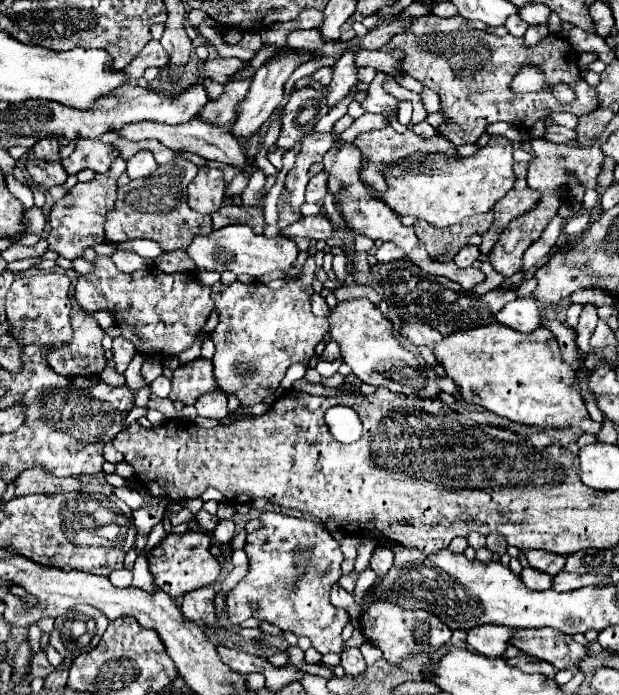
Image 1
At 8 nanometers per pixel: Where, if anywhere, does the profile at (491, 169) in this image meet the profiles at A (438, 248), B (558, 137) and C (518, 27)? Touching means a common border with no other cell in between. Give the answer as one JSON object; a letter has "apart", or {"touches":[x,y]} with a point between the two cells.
{"A":{"touches":[471,215]},"B":"apart","C":"apart"}

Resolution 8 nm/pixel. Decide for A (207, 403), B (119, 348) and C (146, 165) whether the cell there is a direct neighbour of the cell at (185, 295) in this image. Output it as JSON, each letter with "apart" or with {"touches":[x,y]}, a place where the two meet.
{"A":"apart","B":{"touches":[130,342]},"C":"apart"}

